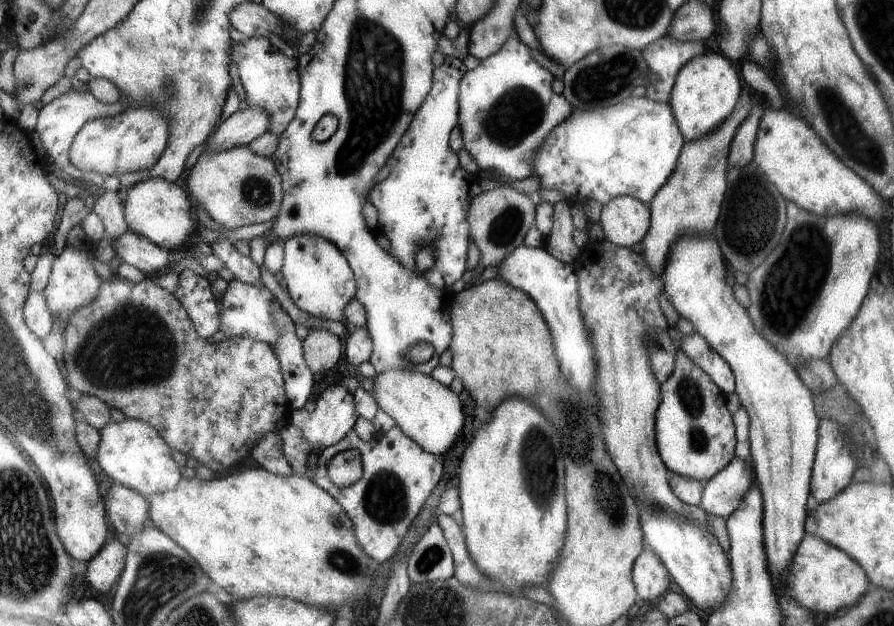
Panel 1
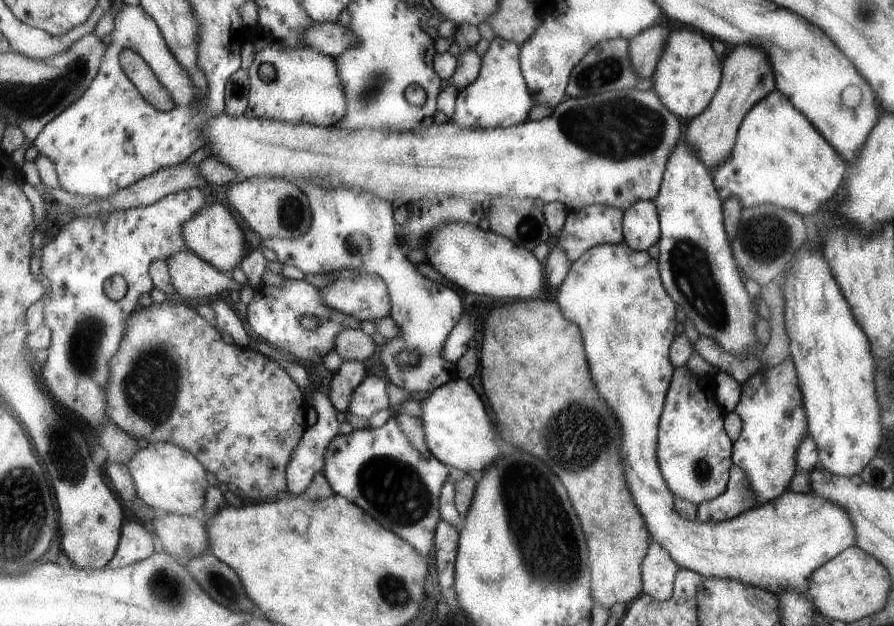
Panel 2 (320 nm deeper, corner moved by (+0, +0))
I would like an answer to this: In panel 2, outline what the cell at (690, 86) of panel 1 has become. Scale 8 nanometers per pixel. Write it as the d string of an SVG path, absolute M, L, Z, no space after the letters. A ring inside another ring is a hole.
M671 30L652 74L651 88L667 110L681 118L693 118L707 108L722 78L719 58L713 54L707 37L691 30Z

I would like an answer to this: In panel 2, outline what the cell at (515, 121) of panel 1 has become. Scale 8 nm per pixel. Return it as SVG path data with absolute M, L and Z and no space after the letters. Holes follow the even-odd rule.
M495 36L490 49L482 58L483 66L476 81L456 97L453 119L463 128L494 129L510 127L527 121L531 108L537 105L529 88L521 62L522 46Z

